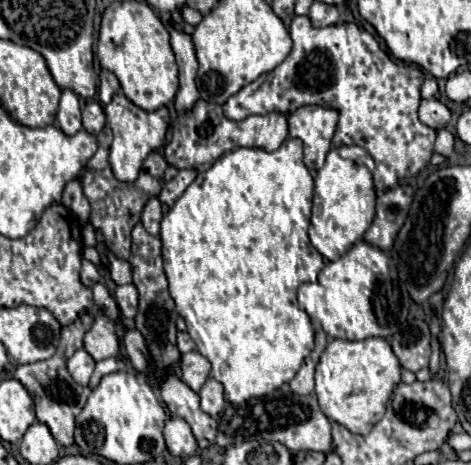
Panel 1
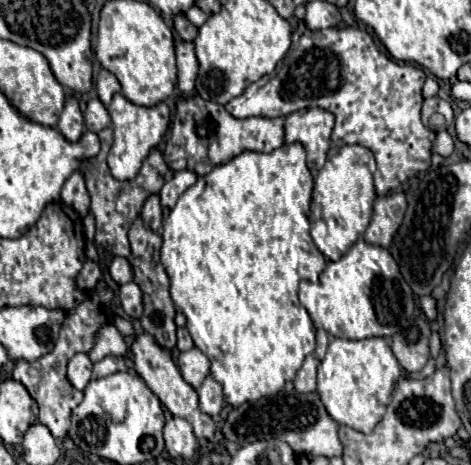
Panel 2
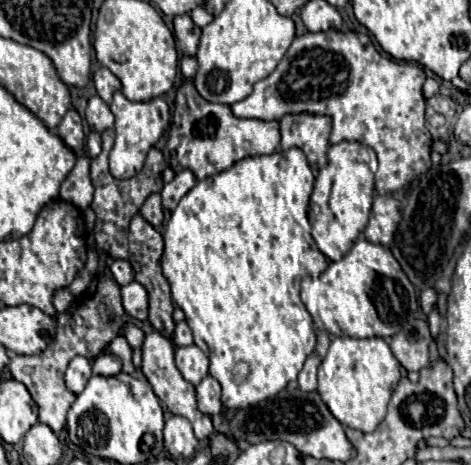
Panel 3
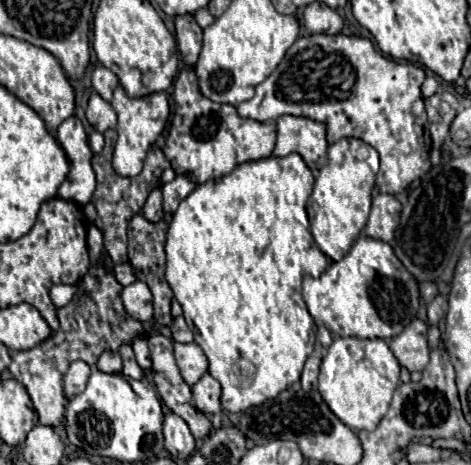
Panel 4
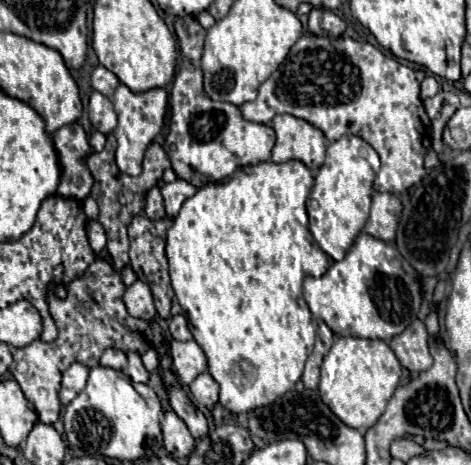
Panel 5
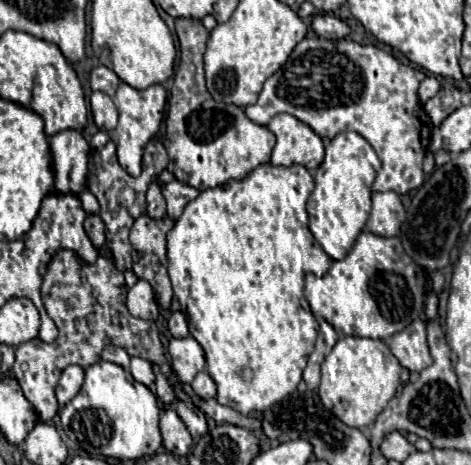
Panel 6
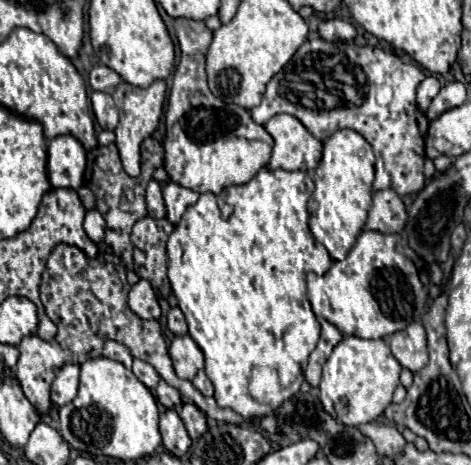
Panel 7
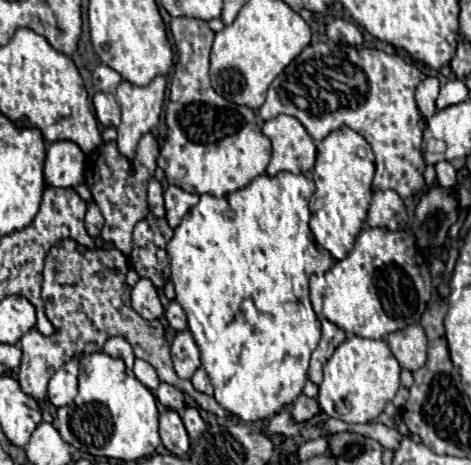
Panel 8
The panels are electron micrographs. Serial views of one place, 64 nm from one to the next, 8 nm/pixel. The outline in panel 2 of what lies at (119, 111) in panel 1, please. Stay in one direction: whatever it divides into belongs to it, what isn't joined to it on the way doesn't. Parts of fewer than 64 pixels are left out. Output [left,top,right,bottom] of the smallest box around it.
[108,92,170,180]

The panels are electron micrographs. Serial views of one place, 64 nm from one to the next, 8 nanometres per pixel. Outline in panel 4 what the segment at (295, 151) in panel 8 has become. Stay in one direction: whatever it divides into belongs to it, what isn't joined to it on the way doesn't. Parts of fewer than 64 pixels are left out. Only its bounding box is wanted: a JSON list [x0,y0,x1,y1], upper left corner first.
[274,116,326,176]

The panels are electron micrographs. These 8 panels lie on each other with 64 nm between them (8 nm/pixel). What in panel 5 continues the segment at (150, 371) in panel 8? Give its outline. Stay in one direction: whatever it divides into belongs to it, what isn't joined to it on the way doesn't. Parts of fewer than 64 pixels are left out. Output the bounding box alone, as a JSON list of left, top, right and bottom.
[124,352,148,382]

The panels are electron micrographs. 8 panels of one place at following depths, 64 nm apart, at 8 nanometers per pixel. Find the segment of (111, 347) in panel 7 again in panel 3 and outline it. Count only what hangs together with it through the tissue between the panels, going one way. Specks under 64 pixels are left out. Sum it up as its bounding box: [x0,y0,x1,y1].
[92,354,122,376]

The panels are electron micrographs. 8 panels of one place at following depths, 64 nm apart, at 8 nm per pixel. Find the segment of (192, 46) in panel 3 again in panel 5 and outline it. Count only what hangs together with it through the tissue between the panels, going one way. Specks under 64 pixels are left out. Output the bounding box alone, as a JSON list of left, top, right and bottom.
[164,16,276,188]

